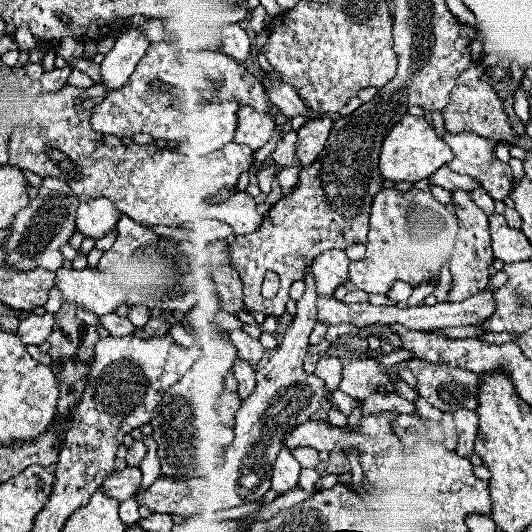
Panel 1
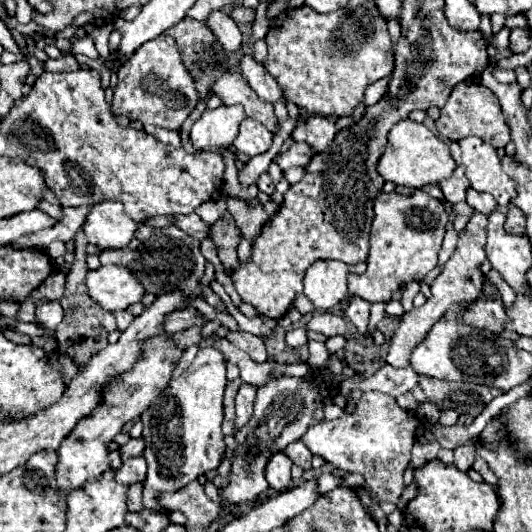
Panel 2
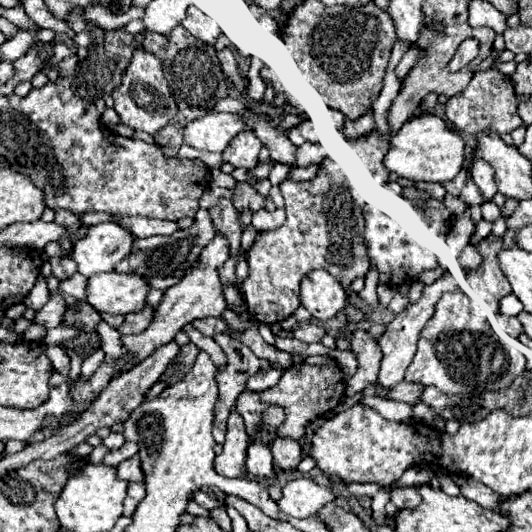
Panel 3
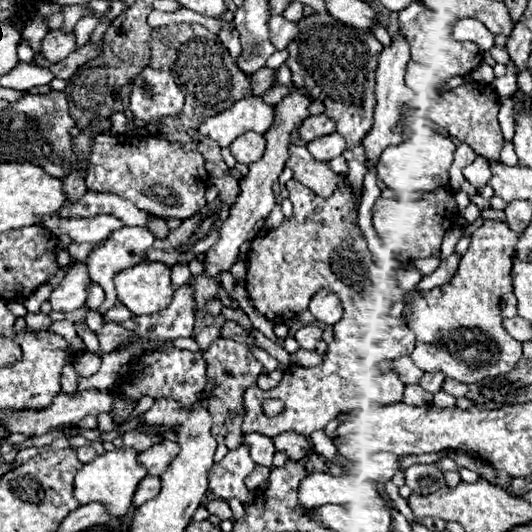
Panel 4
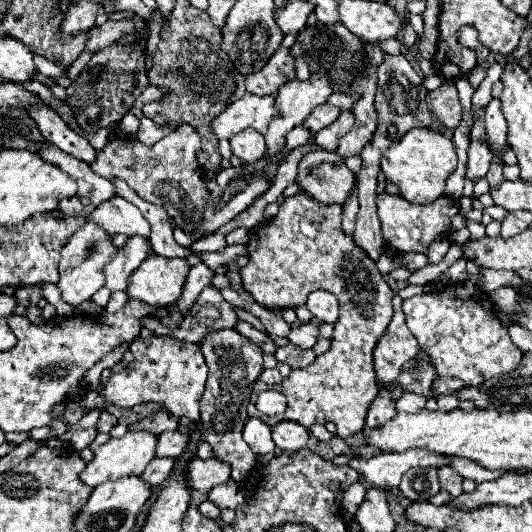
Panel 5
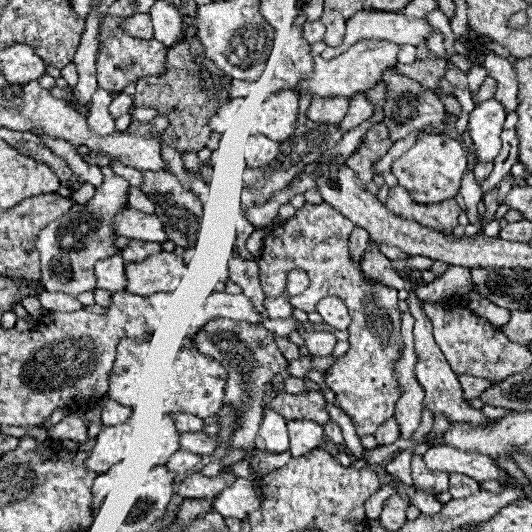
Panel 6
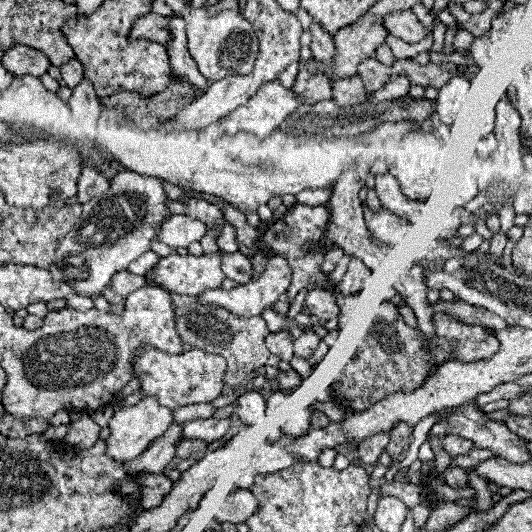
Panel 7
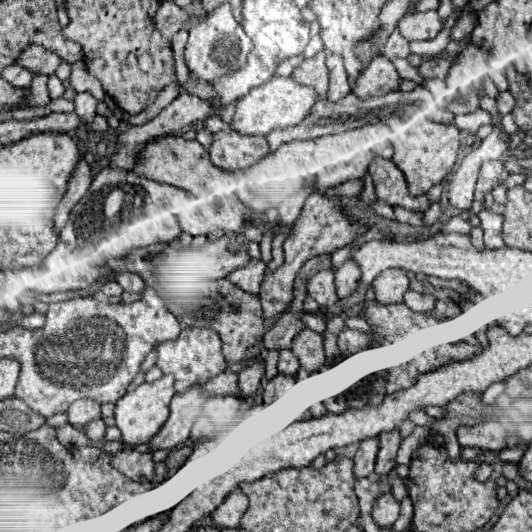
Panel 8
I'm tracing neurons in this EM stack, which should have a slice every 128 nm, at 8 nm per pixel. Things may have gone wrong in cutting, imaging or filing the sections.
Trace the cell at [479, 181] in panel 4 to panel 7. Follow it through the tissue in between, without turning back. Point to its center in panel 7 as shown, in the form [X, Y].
[455, 102]

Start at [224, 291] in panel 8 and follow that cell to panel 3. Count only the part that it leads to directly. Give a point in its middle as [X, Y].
[242, 363]

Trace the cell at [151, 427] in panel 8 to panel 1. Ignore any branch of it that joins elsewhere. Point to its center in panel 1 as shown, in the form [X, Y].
[97, 525]

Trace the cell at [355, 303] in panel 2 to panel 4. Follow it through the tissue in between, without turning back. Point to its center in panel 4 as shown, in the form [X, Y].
[390, 337]

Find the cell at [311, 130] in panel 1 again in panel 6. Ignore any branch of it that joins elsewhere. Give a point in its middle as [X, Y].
[327, 110]

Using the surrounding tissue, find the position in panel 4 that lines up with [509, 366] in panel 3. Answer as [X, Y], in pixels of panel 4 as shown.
[513, 358]

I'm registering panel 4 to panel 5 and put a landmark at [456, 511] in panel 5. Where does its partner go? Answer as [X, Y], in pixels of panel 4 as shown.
[457, 506]

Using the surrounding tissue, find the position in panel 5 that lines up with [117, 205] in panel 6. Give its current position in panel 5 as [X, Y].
[135, 211]

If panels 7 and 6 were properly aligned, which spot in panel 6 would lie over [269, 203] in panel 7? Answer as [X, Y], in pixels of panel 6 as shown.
[282, 210]

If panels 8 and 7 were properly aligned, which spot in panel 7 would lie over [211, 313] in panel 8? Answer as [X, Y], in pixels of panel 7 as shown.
[213, 327]

